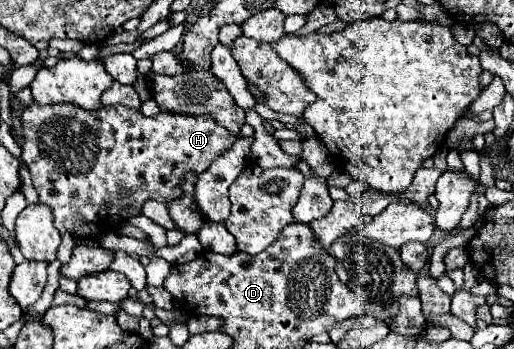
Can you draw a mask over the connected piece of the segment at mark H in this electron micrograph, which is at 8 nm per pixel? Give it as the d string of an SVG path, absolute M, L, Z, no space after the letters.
M33 101L21 111L21 129L23 159L29 165L39 201L53 209L55 227L61 233L71 233L79 239L113 231L129 217L139 215L147 199L163 203L179 197L177 185L183 181L183 173L203 173L219 153L235 143L235 137L227 137L227 131L221 125L215 125L211 117L177 117L163 111L147 117L139 109L129 109L125 105L103 105L95 111L87 111L71 103L39 105Z

